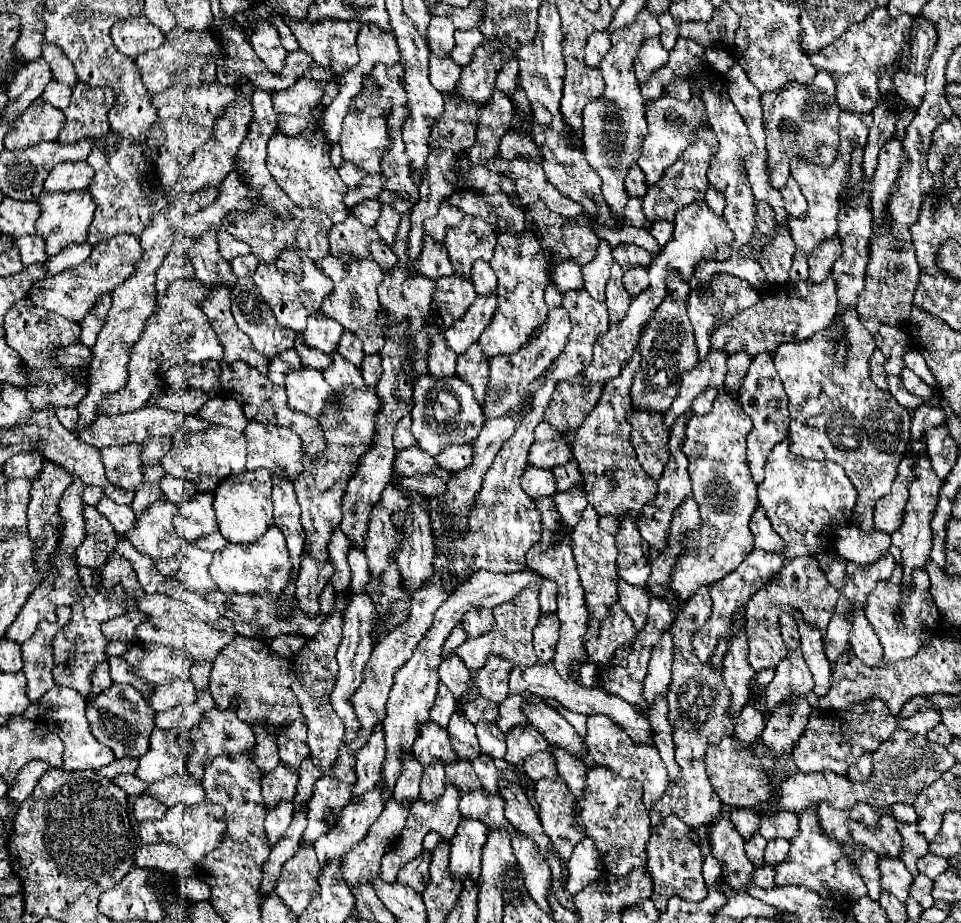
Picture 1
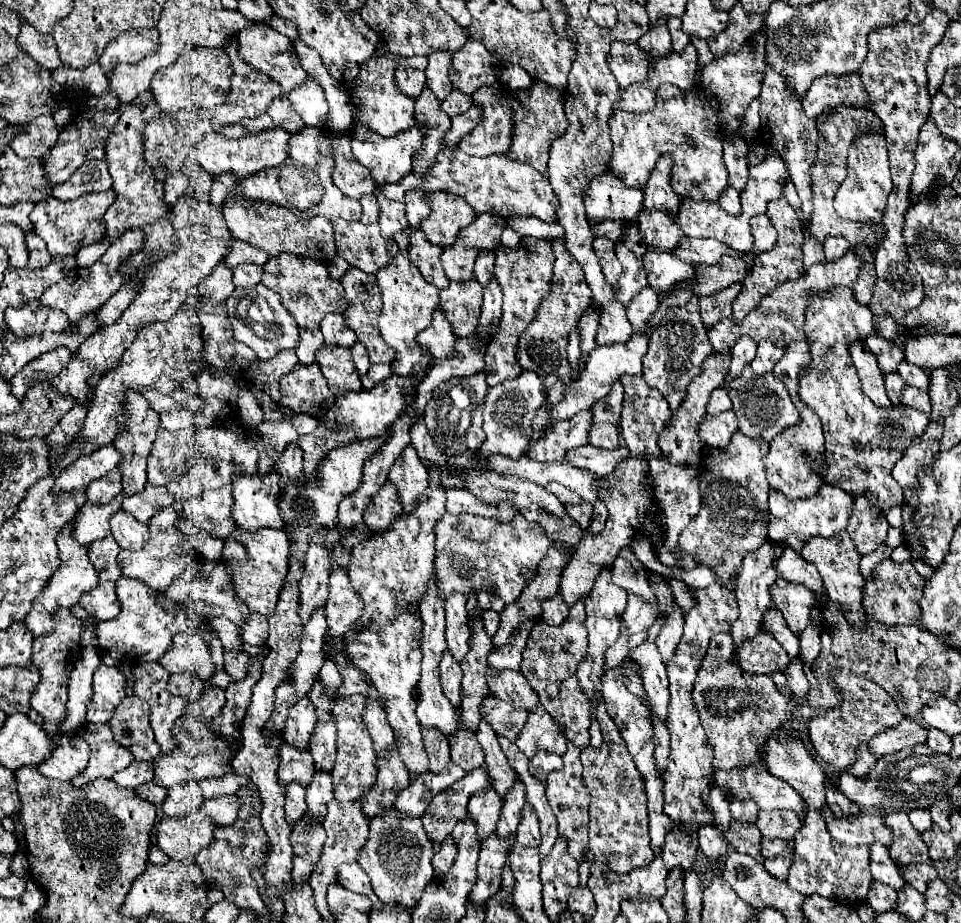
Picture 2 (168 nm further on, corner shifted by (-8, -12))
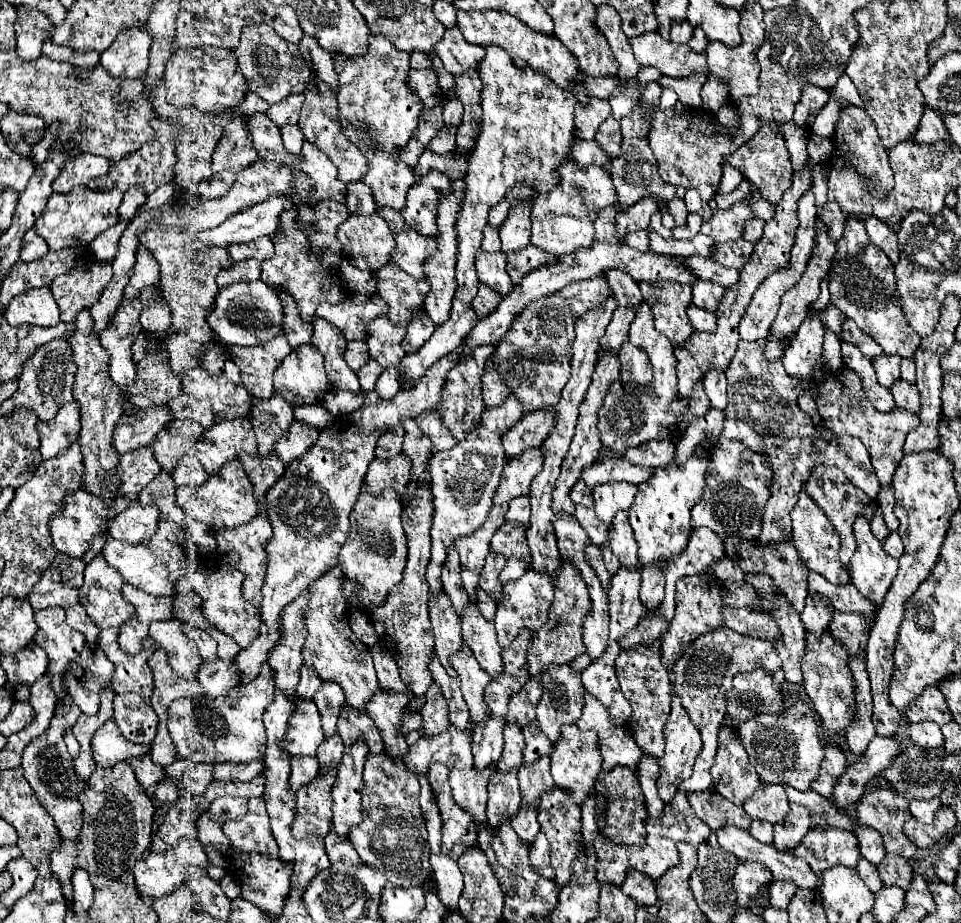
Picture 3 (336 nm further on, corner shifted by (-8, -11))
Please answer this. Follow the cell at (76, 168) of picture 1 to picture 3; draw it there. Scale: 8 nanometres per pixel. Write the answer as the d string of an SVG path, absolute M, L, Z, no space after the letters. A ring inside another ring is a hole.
M78 154L74 156L74 160L68 160L58 178L52 182L54 192L70 192L74 186L80 184L88 184L88 180L96 178L96 176L104 176L104 172L108 172L110 168L110 160L96 156L96 154Z

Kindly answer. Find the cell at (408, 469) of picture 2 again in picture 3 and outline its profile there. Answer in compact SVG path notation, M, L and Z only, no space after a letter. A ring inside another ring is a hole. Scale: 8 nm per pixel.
M400 426L388 428L388 432L384 436L380 436L380 440L376 444L376 458L390 460L392 456L402 454L402 448L400 448L402 440L404 440L404 430Z

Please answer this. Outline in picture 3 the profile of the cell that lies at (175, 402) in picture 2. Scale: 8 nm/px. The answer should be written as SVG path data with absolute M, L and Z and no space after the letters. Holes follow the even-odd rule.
M162 350L158 356L154 352L148 352L148 356L136 364L136 380L124 392L138 394L130 396L129 401L139 408L150 408L156 404L170 408L170 399L180 395L182 389L180 378L170 368L168 352Z

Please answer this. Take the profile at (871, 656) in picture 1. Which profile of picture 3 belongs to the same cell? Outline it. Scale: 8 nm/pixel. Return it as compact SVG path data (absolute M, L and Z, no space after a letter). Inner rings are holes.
M802 488L798 494L798 502L790 512L792 518L792 534L794 534L794 546L800 552L800 558L812 572L822 574L832 584L848 584L850 574L848 568L840 564L838 550L840 550L840 538L836 536L836 530L832 528L830 520L824 516L824 512L818 508L818 504L808 496L808 492Z

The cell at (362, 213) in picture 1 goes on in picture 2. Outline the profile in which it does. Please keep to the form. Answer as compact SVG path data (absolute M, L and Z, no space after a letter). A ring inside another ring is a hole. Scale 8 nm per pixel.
M368 195L368 197L362 197L360 199L360 205L362 205L362 223L378 223L378 215L380 215L380 209L378 209L378 201L376 201L376 195Z

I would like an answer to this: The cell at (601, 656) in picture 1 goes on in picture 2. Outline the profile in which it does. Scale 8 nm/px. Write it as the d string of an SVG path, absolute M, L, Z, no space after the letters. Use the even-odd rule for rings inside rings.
M628 595L628 603L624 613L620 615L620 629L622 633L640 633L646 631L652 621L656 621L658 617L658 609L656 605L644 605L644 601L640 601L638 597Z

